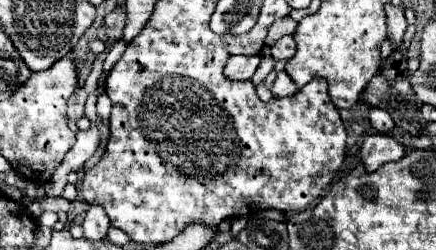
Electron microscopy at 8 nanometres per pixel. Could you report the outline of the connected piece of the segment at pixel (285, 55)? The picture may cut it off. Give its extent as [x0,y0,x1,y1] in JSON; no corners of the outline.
[271,35,295,61]

